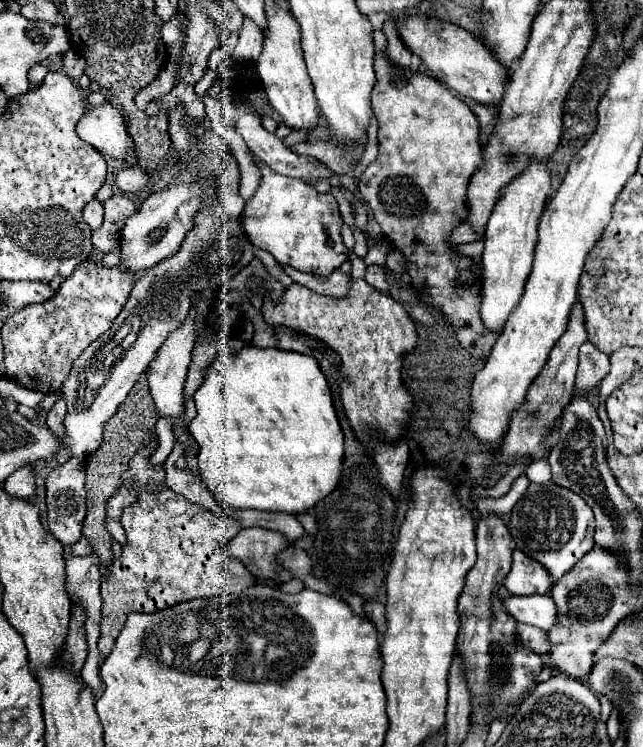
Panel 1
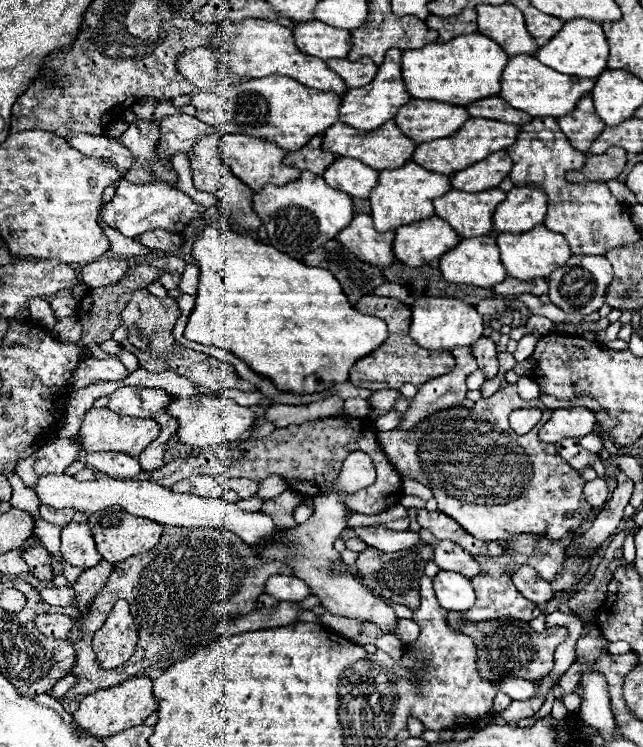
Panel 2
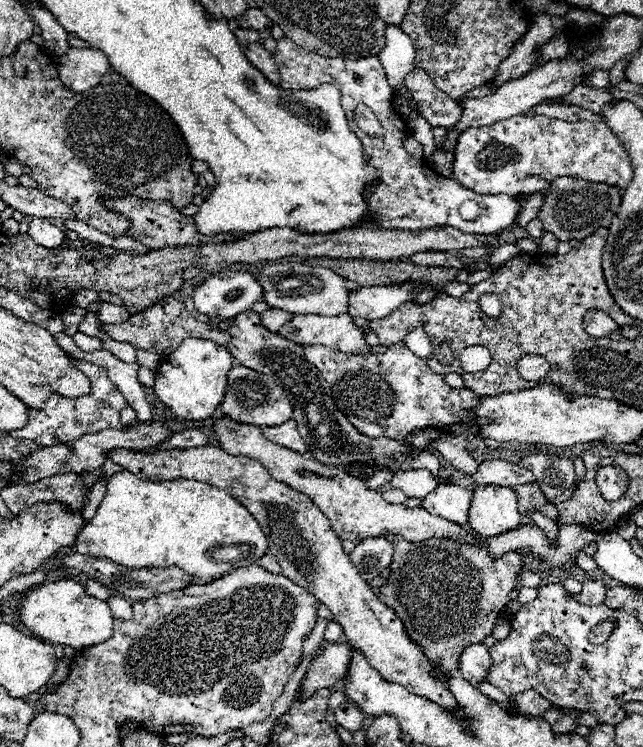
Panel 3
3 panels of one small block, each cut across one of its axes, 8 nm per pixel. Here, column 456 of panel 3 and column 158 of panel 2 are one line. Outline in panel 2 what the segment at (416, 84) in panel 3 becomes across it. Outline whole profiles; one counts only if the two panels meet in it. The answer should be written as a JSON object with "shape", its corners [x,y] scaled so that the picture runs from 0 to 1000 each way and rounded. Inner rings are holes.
{"shape":[[[255,134],[255,137],[246,137],[246,142],[240,147],[240,161],[252,163],[255,155],[267,155],[267,153],[280,153],[280,147],[274,142],[267,142],[264,134]]]}

